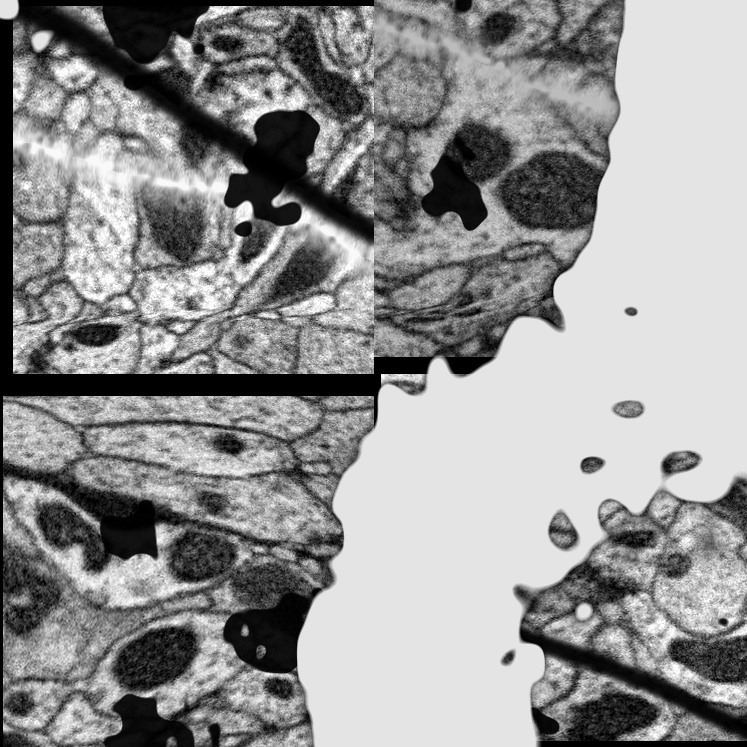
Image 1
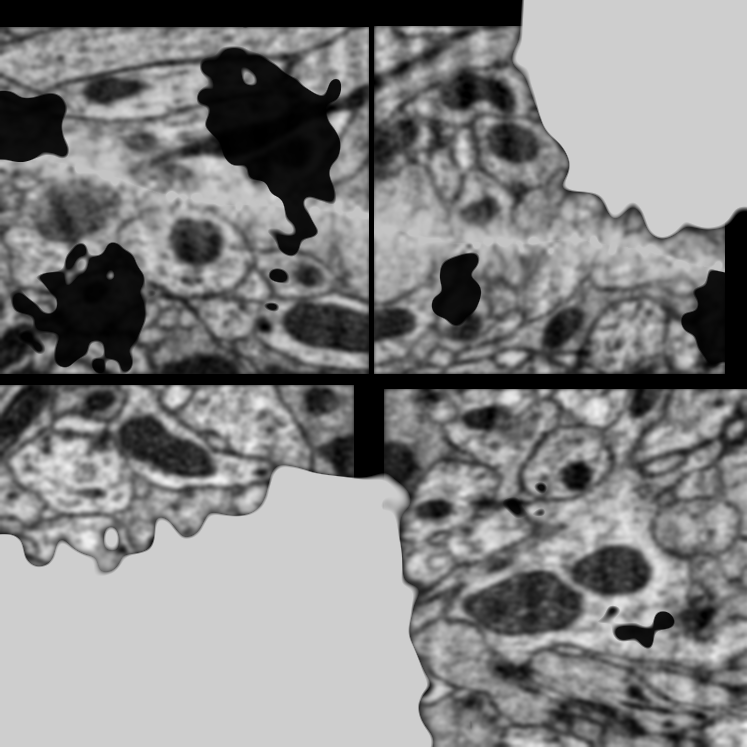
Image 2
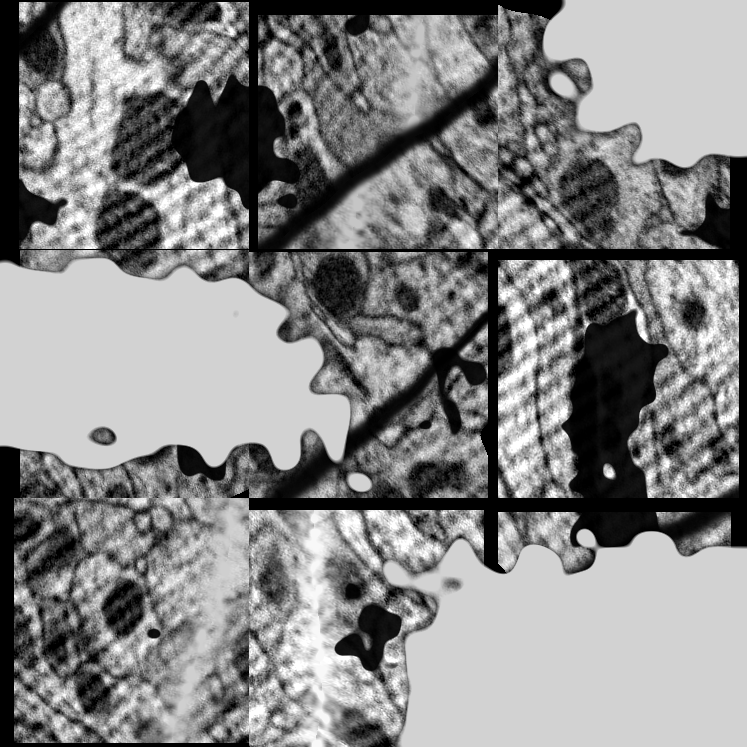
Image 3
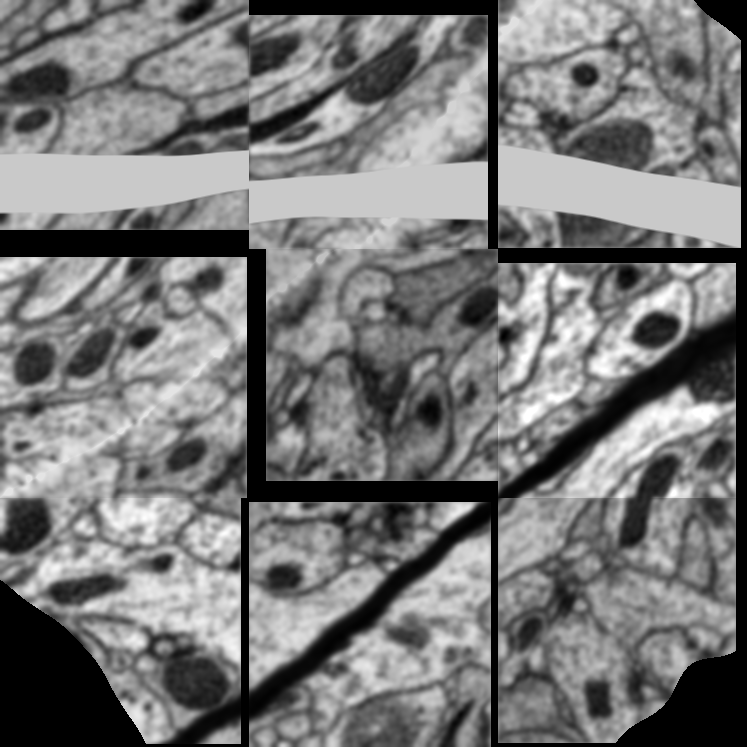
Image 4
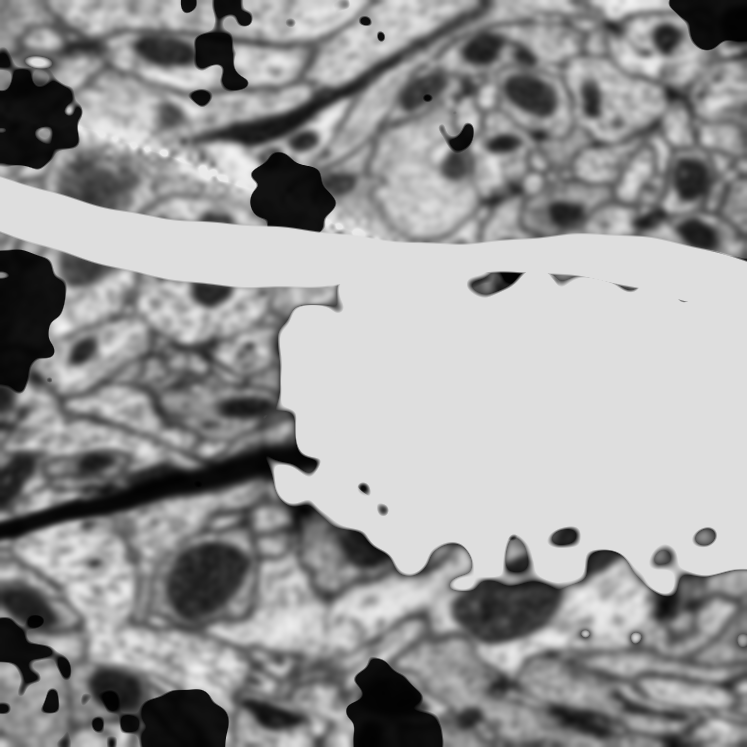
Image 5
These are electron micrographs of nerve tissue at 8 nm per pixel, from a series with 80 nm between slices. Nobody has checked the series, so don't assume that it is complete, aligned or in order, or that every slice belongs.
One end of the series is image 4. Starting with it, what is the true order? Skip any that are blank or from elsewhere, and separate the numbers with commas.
4, 3, 5, 2, 1

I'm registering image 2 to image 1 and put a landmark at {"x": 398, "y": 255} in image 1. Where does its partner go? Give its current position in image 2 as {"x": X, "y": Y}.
{"x": 708, "y": 656}

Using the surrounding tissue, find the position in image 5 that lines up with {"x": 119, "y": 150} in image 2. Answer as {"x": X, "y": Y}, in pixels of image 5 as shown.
{"x": 150, "y": 120}

